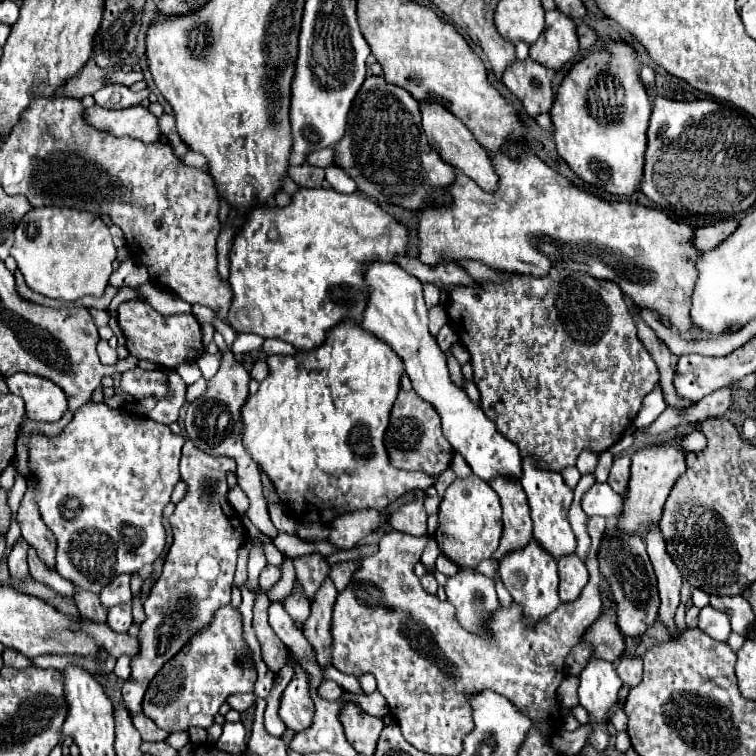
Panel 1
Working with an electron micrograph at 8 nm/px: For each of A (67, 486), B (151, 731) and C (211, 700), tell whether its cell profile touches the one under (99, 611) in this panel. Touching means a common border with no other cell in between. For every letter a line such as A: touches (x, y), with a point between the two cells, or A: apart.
A: touches (88, 590)
B: apart
C: apart

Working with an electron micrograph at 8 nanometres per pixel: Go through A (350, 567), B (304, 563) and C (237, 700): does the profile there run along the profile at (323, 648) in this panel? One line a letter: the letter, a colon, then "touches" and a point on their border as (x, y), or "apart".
A: touches (334, 584)
B: touches (317, 591)
C: apart

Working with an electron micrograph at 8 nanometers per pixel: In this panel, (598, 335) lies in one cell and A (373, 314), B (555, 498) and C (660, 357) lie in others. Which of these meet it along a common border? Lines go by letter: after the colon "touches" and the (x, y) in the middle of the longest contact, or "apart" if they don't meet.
A: touches (501, 432)
B: touches (539, 468)
C: touches (647, 350)

